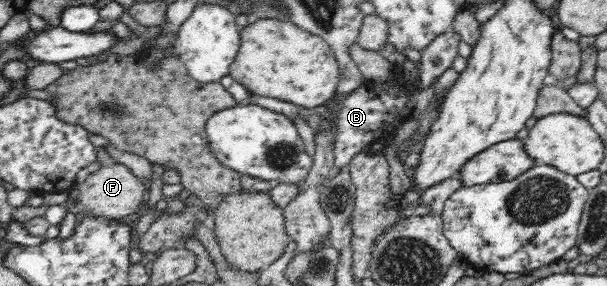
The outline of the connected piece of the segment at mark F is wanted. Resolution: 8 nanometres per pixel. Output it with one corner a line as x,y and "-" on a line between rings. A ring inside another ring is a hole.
113,163
101,166
97,171
87,176
79,184
80,201
90,213
109,219
121,219
131,213
136,213
140,204
143,204
145,184
123,164

